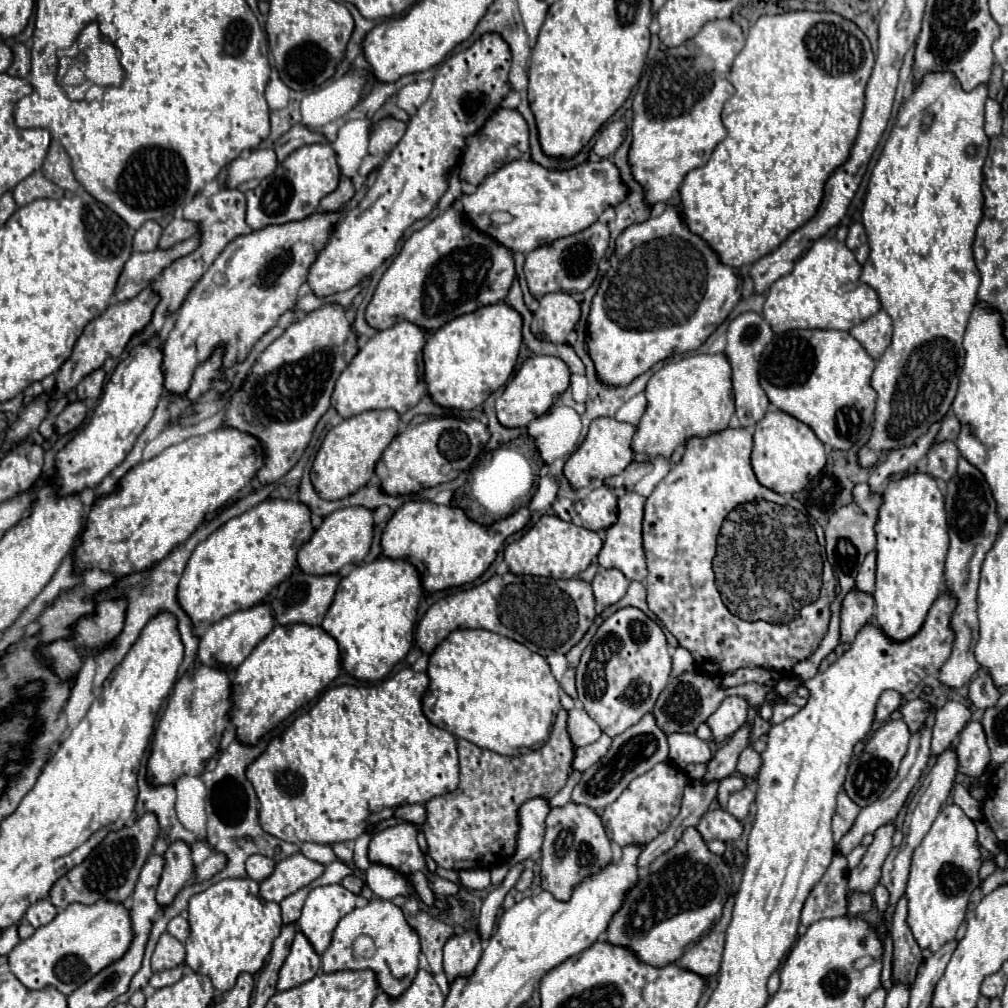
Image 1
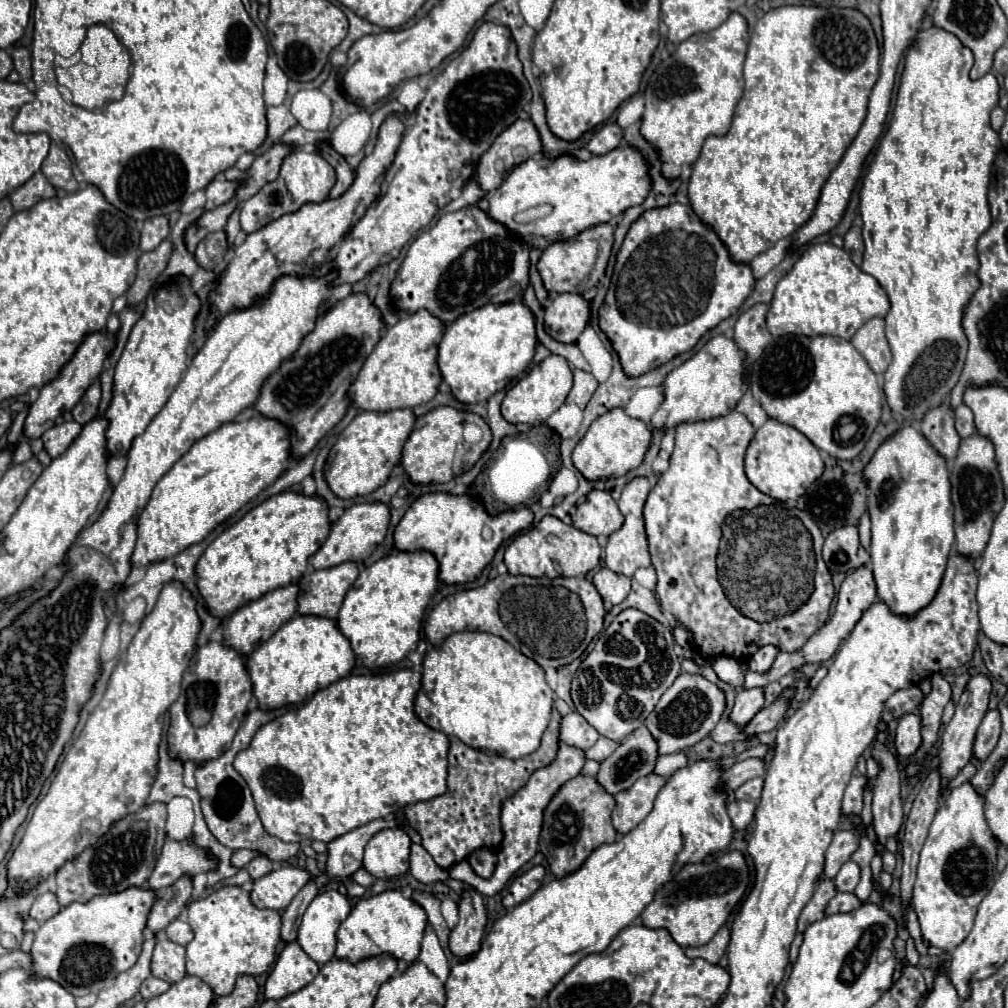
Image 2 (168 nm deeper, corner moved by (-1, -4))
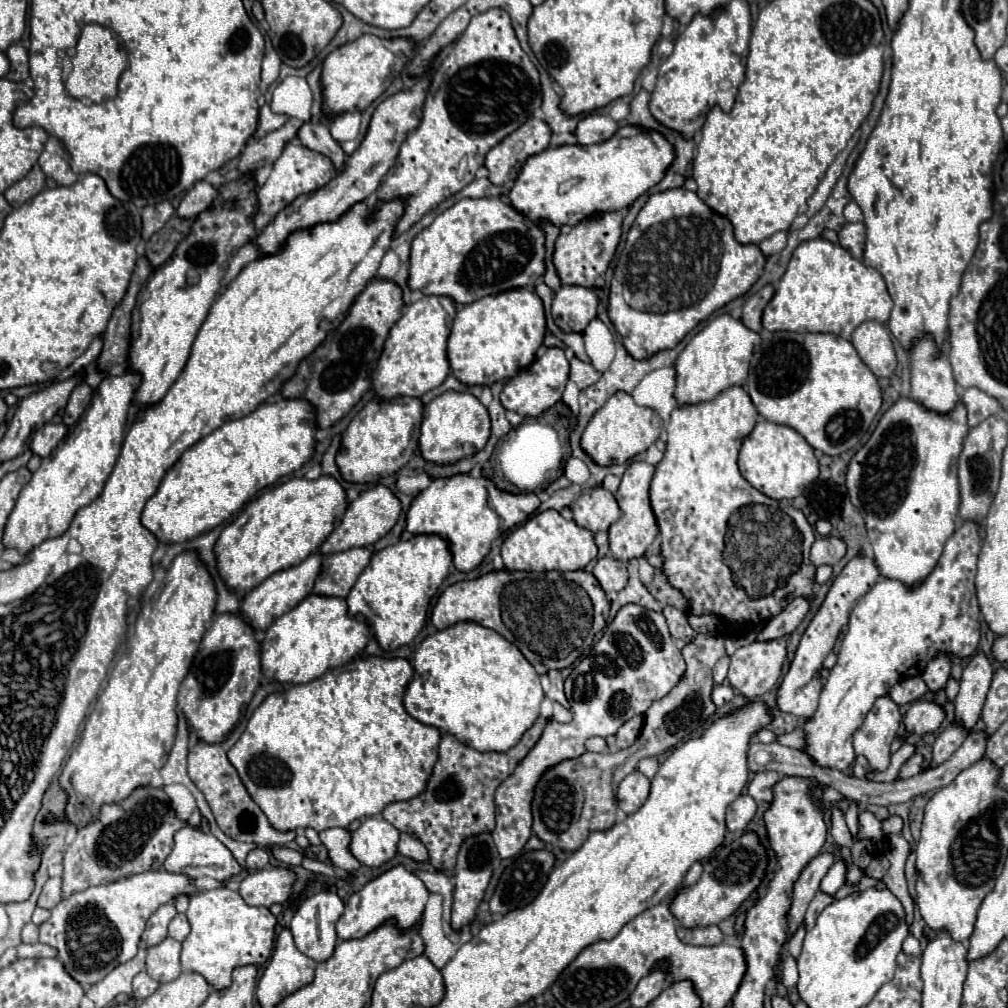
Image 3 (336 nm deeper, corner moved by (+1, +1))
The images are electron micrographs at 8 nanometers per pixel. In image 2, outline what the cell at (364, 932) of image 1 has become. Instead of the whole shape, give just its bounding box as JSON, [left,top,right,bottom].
[337,890,427,966]

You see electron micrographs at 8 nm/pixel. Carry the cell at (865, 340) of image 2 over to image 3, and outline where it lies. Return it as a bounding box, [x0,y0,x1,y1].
[851,321,897,377]

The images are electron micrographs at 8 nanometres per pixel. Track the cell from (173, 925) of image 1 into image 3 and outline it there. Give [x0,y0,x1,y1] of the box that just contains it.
[169,913,189,941]

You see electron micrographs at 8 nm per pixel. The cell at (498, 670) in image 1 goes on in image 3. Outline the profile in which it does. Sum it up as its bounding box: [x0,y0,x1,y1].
[403,621,543,751]

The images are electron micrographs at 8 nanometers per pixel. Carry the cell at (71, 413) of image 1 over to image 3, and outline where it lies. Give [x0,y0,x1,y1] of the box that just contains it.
[31,423,67,457]

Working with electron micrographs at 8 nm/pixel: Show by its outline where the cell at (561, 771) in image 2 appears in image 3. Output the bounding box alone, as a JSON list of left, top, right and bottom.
[491,605,685,859]

